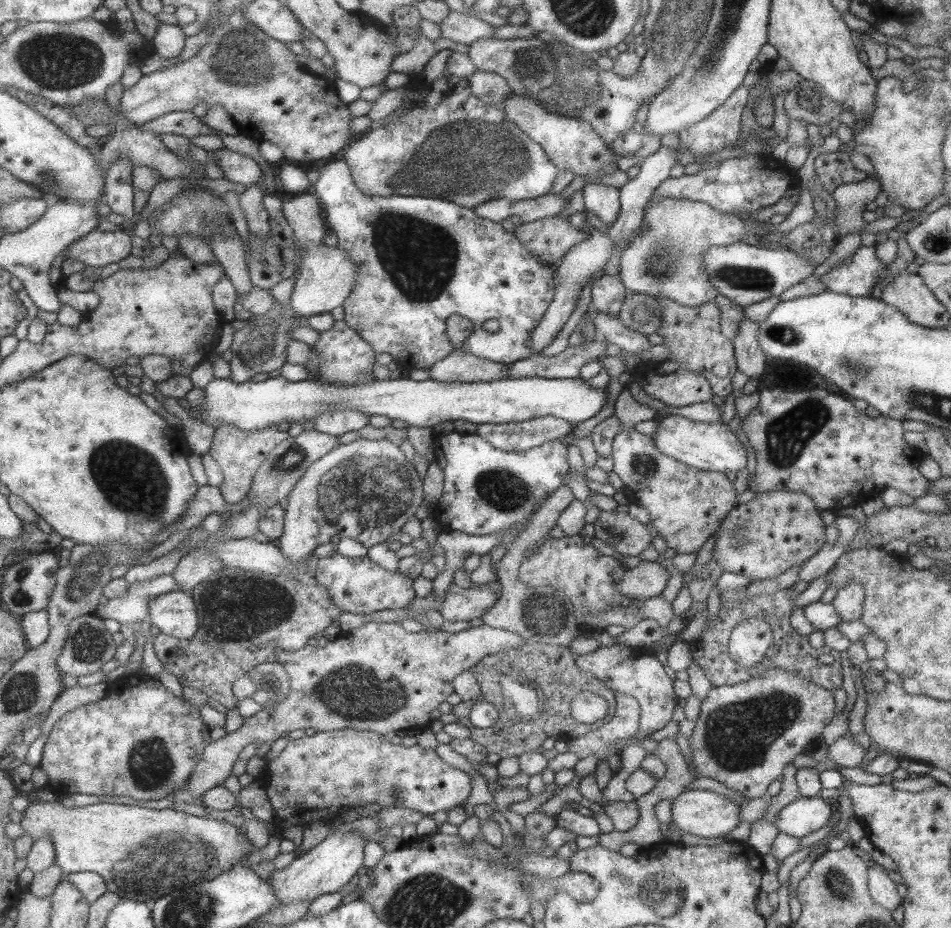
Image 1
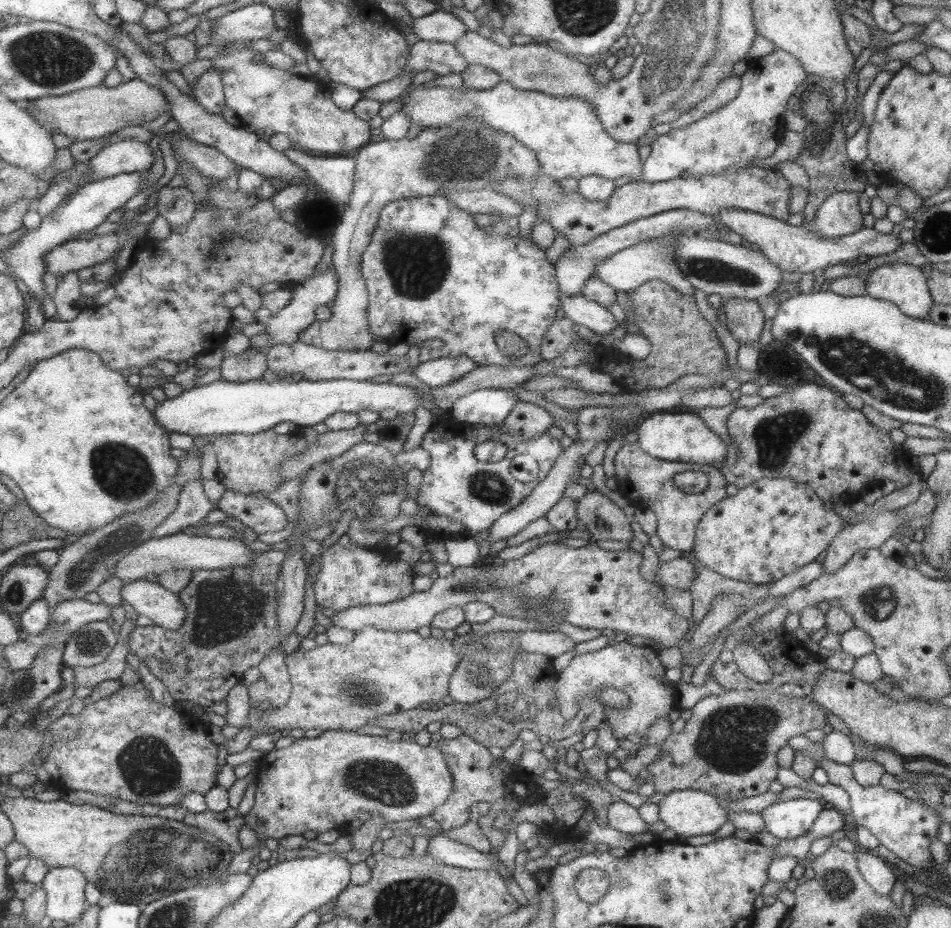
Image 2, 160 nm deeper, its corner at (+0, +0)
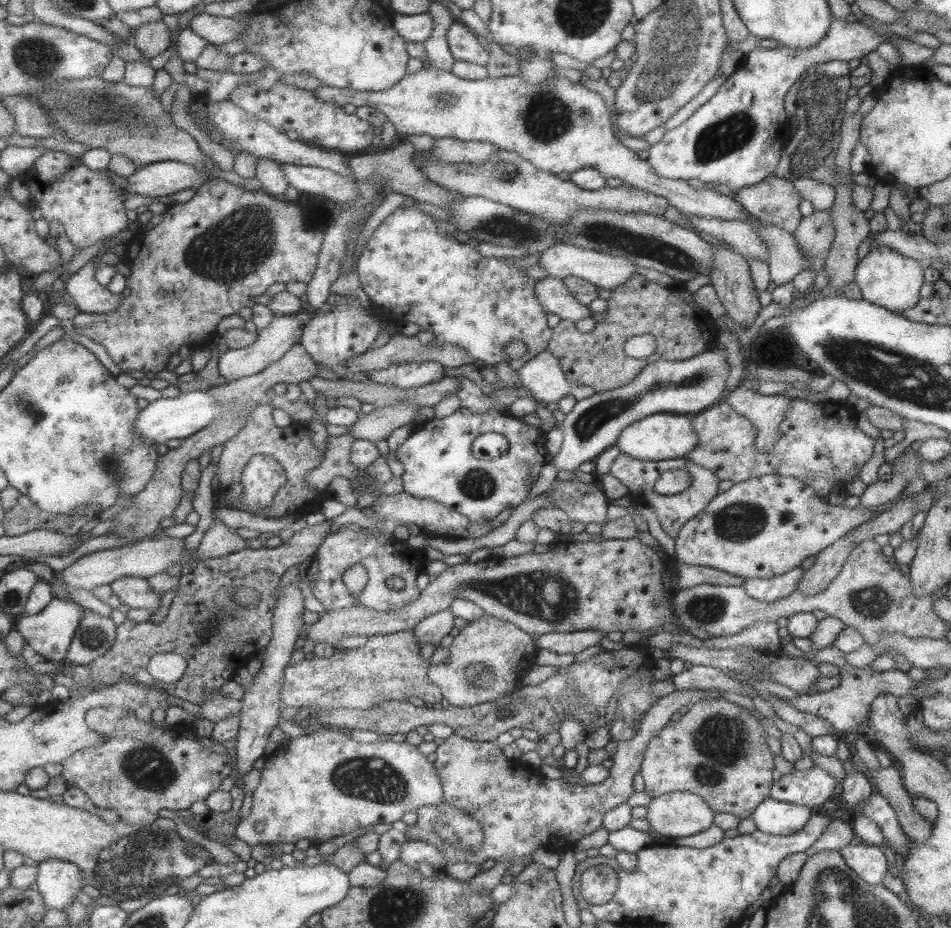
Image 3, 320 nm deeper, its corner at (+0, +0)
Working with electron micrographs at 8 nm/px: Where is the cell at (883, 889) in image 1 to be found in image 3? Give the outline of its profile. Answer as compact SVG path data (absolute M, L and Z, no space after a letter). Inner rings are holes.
M859 842L856 845L849 843L837 851L843 857L845 864L867 884L882 882L887 861L879 847Z

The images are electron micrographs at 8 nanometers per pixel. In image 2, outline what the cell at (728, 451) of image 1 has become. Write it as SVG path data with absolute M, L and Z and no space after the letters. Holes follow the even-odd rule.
M660 411L648 414L634 428L637 446L649 456L669 462L709 464L725 459L725 439L711 432L701 418L694 414L669 414Z

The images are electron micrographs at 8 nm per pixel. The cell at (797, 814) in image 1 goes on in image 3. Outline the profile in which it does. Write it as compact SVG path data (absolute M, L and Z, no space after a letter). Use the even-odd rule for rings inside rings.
M768 797L755 806L749 818L755 823L758 832L788 836L801 830L812 815L811 808L780 802Z

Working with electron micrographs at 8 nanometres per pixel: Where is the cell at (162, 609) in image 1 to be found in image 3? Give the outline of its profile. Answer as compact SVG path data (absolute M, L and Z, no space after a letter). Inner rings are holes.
M117 577L108 585L121 604L126 604L130 609L149 609L152 612L157 610L160 594L155 594L143 577Z

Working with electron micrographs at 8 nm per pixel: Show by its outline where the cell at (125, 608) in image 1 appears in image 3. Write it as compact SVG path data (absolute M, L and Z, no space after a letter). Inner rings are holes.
M57 594L46 604L46 608L37 614L21 614L16 617L14 629L18 630L36 654L43 656L50 662L59 662L59 660L66 658L66 651L69 648L77 624L79 624L81 611L82 607L75 601Z

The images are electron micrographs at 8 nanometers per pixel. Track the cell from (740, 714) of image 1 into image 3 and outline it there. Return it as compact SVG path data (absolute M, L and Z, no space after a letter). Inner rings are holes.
M723 698L700 700L690 705L679 720L670 720L650 739L641 762L639 775L644 781L644 792L651 799L671 792L689 792L699 796L715 813L726 813L739 819L747 819L755 806L769 797L773 784L773 755L765 742L767 734L763 725L743 707L725 701Z

